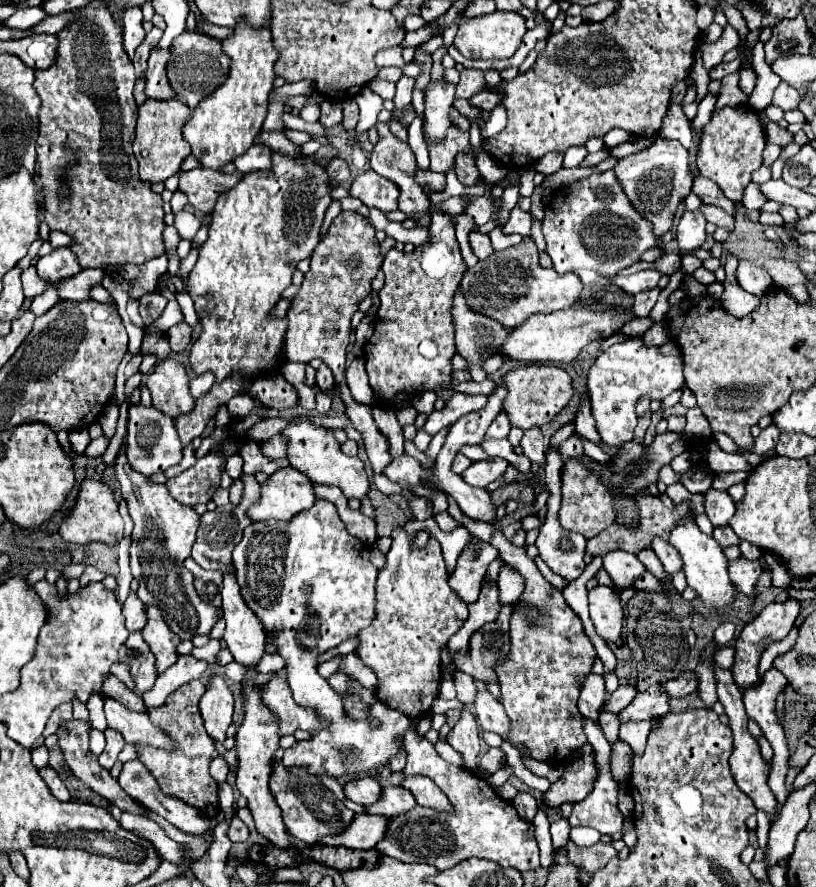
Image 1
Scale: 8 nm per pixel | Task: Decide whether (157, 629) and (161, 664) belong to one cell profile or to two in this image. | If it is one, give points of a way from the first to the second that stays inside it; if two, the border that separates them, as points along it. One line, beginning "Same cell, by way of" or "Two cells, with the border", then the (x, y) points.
Same cell, by way of (169, 647)

